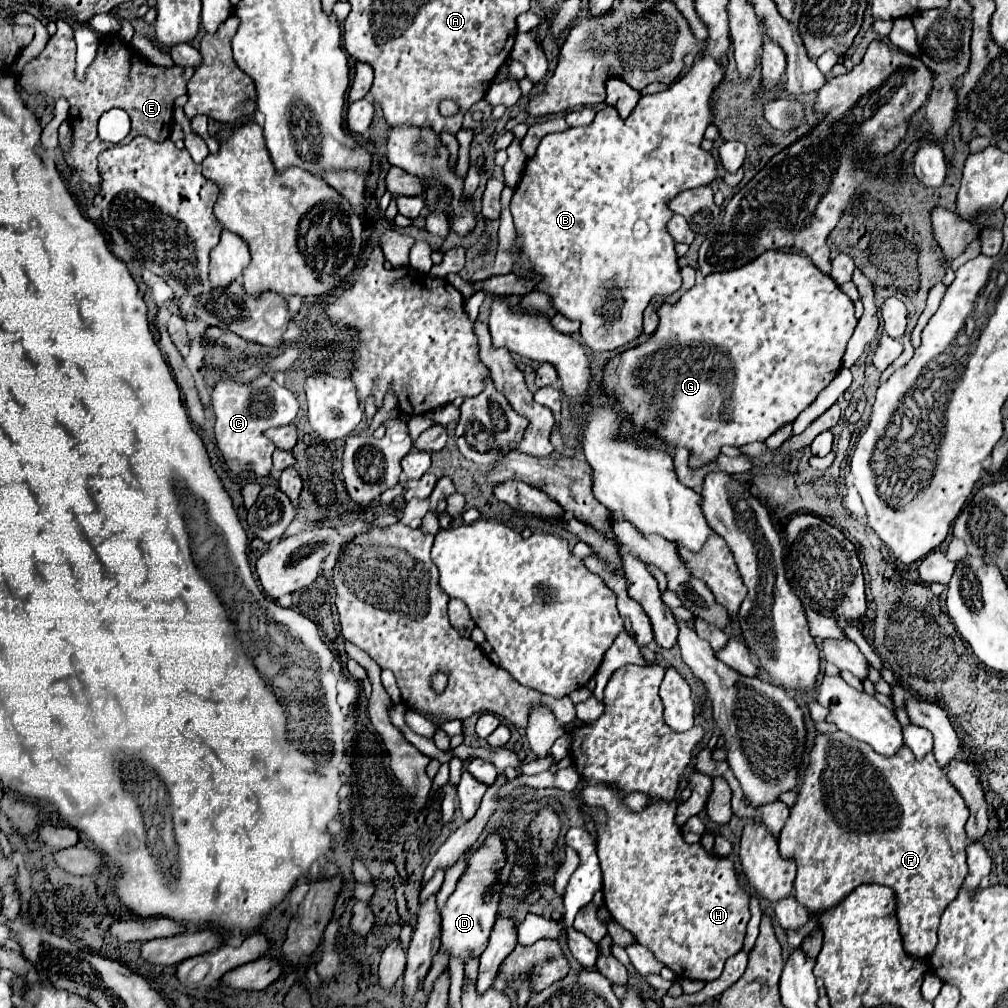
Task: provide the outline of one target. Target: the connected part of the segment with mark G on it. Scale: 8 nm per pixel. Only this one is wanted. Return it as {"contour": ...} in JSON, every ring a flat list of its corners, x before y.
{"contour":[[769,251,769,253,763,253,761,257,757,257,755,261,743,265,741,269,731,269,725,273,707,275,705,283,689,289,675,305,663,303,663,307,659,309,659,327,657,327,655,335,649,337,649,341,645,345,629,349,629,351,625,351,609,361,609,365,605,367,605,389,611,395,615,395,619,399,619,403,623,403,627,413,633,417,633,423,637,429,657,431,669,445,691,449,693,455,689,459,689,465,699,467,703,463,713,461,719,455,719,449,723,445,743,447,743,445,753,443,753,441,765,441,779,427,793,423,797,419,797,415,803,409,807,409,815,401,815,397,839,373,841,357,843,357,845,345,847,345,855,325,857,325,857,319,853,315,853,301,835,285,835,281,829,275,819,271,809,261,809,257,799,255,799,253]]}

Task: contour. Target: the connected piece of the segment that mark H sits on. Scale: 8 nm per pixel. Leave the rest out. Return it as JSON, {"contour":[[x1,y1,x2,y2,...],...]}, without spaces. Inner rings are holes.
{"contour":[[627,665,615,671,605,687,603,715,593,723,585,723,569,731,569,757,573,759,573,767,585,781,585,787,581,791,583,801,589,807,601,807,607,813,605,825,595,827,607,911,637,939,637,943,649,947,653,955,675,973,675,977,713,981,721,975,725,961,731,955,739,953,743,947,745,929,751,917,749,895,739,883,735,865,729,859,709,857,705,849,701,849,701,845,685,843,681,827,675,823,677,787,705,731,701,725,693,725,689,731,677,733,665,723,663,703,657,693,663,675,665,669,661,669,659,665],[629,793,645,793,649,797,649,805,643,811,627,809,623,805,623,799]]}

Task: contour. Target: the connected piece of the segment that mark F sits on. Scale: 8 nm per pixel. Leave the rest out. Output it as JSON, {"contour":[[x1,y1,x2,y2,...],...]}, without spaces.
{"contour":[[837,731,817,733,809,751,809,767,789,819,779,833,779,851,797,863,795,897,809,913,835,907,851,889,863,883,887,885,897,895,897,919,905,951,913,957,927,957,937,945,937,927,945,907,957,897,967,875,965,821,969,809,963,797,941,771,933,753,921,761,903,745,895,755,883,757,869,745]]}

